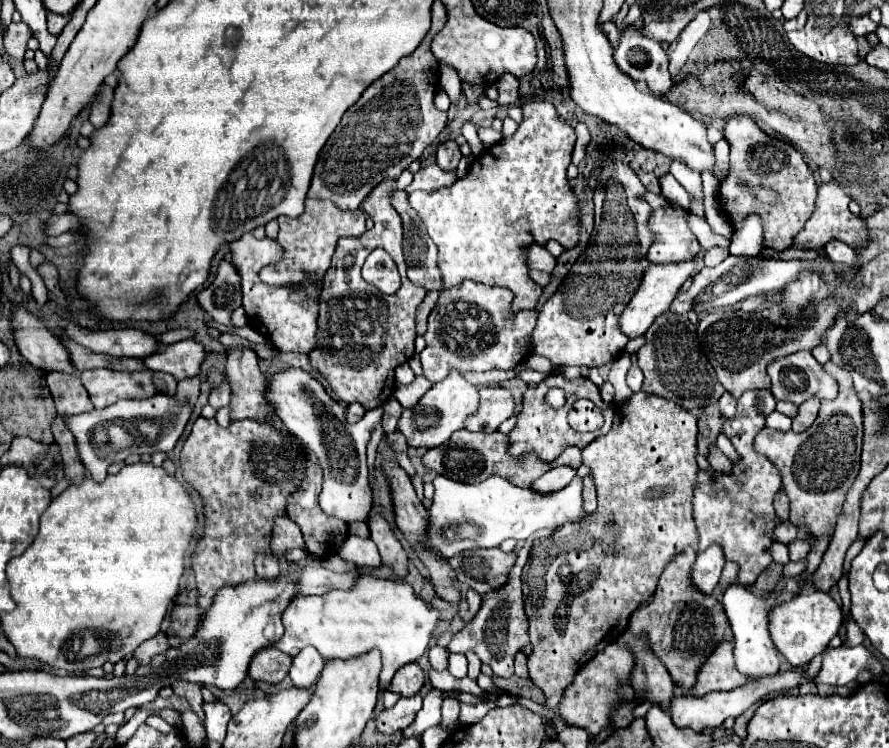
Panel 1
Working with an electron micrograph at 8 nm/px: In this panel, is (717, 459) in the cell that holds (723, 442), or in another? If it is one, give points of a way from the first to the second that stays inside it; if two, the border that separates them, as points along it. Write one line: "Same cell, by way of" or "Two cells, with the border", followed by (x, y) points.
Two cells, with the border (715, 445), (733, 463)

